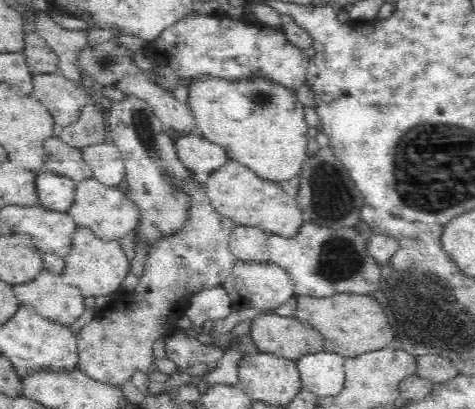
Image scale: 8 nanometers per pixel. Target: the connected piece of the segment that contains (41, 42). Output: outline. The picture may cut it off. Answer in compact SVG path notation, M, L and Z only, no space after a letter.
M33 34L24 48L21 53L26 58L25 63L32 76L55 74L59 68L60 58L44 38Z

